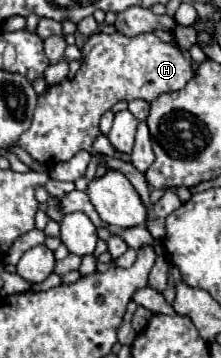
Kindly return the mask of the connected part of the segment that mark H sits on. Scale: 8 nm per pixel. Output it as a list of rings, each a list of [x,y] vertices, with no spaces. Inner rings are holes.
[[[118,31],[112,33],[112,35],[94,33],[94,35],[88,37],[86,45],[82,47],[82,63],[80,63],[78,75],[72,81],[64,79],[60,85],[48,87],[48,91],[38,97],[38,107],[34,111],[34,121],[32,121],[30,129],[20,135],[18,145],[30,157],[34,157],[36,161],[44,163],[46,167],[52,167],[58,161],[68,161],[78,151],[82,151],[82,149],[90,151],[92,149],[94,139],[100,135],[100,129],[98,129],[100,117],[114,103],[118,103],[120,99],[124,99],[124,101],[144,99],[144,101],[152,103],[162,93],[182,89],[192,79],[192,75],[194,75],[192,57],[190,57],[188,51],[182,53],[182,49],[180,49],[180,45],[176,41],[166,43],[166,41],[158,39],[152,33],[142,33],[142,35],[136,35],[136,37],[126,37],[126,35],[118,33]]]

